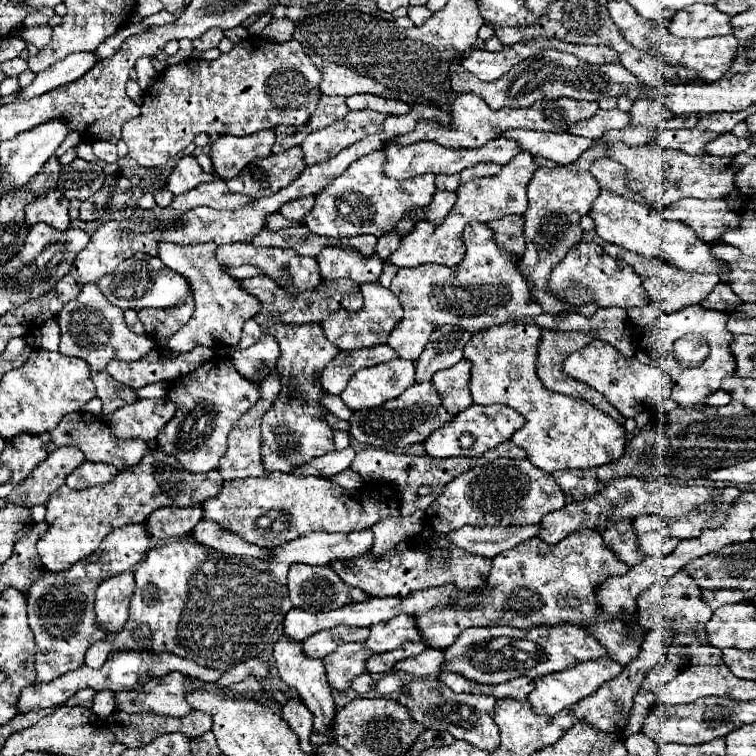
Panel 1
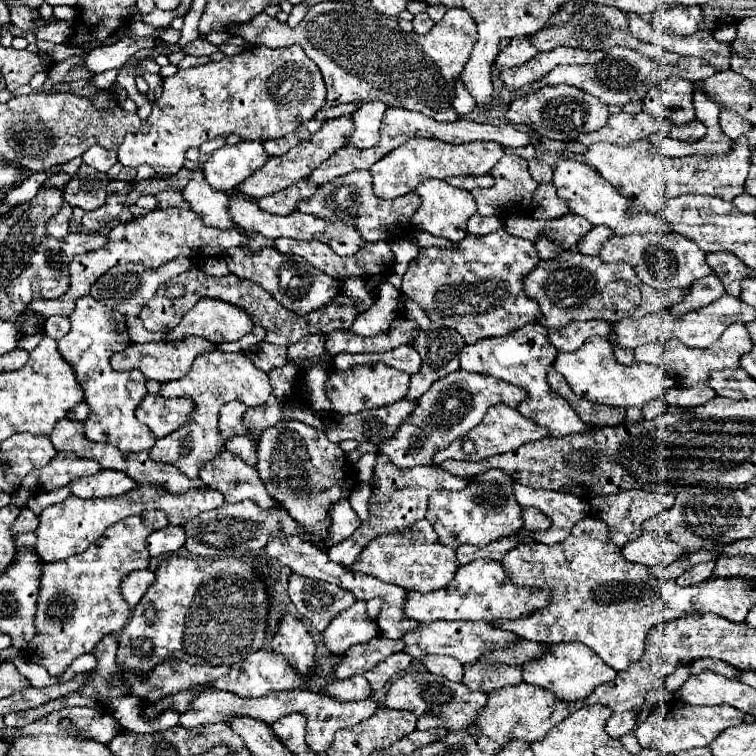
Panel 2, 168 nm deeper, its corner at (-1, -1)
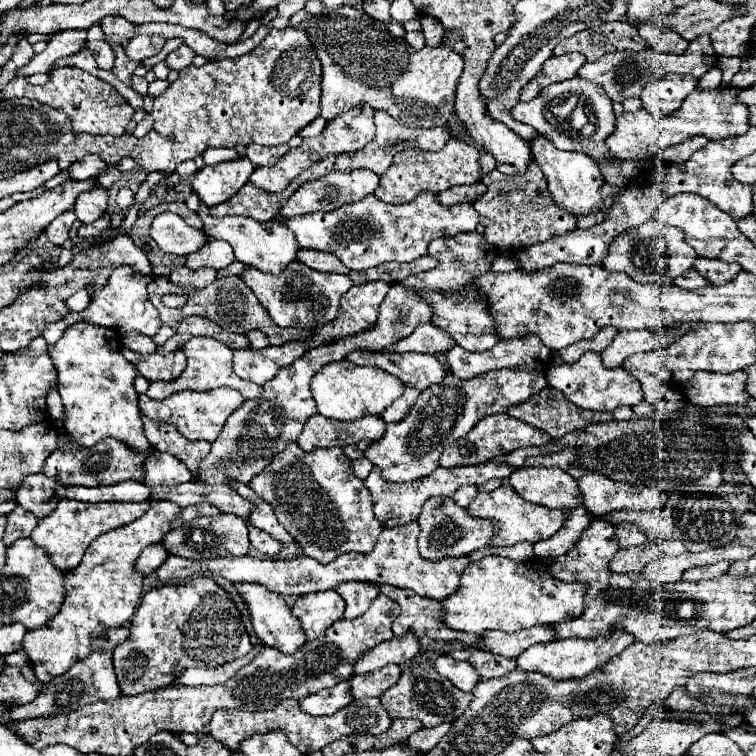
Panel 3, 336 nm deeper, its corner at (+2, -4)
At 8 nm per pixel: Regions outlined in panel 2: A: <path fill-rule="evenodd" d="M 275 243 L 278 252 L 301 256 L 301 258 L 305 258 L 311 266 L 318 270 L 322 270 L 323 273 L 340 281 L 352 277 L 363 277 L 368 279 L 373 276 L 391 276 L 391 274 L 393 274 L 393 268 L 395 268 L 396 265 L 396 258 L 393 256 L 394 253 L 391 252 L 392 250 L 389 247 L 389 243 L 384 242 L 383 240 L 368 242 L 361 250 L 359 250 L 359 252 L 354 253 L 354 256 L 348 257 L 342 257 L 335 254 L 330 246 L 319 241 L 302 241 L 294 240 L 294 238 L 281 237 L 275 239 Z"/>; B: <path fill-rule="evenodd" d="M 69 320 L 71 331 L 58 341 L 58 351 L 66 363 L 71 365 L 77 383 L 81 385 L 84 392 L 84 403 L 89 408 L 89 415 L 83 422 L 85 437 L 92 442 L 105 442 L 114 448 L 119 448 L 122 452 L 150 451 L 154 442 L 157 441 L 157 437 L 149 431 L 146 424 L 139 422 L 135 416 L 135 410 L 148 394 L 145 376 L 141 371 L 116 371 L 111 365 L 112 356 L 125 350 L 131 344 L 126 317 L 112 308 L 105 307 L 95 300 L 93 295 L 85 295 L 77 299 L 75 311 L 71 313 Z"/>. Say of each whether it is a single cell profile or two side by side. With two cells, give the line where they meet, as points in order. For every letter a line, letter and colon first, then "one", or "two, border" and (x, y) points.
A: one
B: one

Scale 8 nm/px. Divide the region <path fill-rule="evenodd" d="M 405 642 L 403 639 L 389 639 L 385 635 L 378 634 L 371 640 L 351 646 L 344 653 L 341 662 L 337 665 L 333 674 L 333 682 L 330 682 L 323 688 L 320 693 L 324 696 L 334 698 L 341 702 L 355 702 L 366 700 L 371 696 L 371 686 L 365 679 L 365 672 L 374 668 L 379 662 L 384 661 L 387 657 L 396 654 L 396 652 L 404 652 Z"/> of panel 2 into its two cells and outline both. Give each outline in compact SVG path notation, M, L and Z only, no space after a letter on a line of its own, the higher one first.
M378 634L365 643L351 646L337 665L333 678L346 680L351 676L365 675L365 672L374 668L379 662L396 652L404 652L404 649L403 639L389 639L385 635Z
M355 675L346 680L333 679L320 693L341 702L366 700L371 696L371 686L365 675Z

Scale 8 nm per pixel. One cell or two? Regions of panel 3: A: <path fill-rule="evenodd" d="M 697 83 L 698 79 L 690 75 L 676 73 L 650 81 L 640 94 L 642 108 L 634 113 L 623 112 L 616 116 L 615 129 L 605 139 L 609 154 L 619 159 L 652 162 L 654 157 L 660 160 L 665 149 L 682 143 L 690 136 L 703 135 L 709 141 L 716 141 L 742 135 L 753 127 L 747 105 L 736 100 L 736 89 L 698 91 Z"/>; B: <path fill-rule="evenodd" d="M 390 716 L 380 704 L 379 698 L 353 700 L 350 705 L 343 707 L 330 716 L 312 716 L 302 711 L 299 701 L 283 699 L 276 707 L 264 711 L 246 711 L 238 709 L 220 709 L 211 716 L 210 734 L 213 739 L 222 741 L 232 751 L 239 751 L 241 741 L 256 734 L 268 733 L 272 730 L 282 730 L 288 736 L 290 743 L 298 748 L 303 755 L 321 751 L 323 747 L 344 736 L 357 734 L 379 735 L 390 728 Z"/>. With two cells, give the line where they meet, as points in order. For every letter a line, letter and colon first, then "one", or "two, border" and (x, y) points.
A: two, border (695, 90), (671, 114), (655, 115), (642, 108)
B: one

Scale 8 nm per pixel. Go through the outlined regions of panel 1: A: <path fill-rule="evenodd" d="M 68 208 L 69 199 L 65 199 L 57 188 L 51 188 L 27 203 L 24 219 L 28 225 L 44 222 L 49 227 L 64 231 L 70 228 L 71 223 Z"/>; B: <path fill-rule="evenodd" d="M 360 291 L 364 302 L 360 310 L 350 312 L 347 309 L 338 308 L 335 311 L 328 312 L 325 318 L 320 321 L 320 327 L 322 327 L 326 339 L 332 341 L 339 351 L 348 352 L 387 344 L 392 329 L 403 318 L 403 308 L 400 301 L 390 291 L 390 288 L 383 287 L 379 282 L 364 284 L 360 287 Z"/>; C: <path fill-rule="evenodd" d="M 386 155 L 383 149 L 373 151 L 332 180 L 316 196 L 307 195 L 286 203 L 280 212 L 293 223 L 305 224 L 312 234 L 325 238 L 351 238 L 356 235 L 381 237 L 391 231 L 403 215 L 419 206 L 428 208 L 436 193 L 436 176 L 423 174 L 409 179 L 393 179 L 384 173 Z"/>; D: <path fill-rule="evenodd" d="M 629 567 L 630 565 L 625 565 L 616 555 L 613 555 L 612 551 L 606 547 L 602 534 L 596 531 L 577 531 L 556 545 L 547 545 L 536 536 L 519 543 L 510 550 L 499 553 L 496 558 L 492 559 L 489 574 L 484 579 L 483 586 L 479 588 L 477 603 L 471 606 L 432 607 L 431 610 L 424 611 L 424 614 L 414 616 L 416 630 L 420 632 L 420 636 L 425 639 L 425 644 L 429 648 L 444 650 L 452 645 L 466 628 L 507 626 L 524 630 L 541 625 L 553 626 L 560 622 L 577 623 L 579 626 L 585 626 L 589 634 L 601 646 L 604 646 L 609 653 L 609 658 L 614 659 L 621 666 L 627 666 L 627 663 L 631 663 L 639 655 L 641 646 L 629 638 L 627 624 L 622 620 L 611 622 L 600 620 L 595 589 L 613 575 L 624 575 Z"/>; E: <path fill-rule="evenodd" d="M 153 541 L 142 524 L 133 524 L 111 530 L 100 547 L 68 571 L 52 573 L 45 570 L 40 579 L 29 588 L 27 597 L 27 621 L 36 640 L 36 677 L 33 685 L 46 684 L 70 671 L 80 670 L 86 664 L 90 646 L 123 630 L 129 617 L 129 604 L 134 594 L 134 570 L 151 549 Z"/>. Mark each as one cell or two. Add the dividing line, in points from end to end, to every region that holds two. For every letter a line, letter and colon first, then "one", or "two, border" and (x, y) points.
A: one
B: one
C: two, border (315, 196), (312, 208), (304, 216), (304, 223)
D: one
E: two, border (131, 571), (127, 570), (106, 578), (94, 591), (94, 623), (108, 636)

